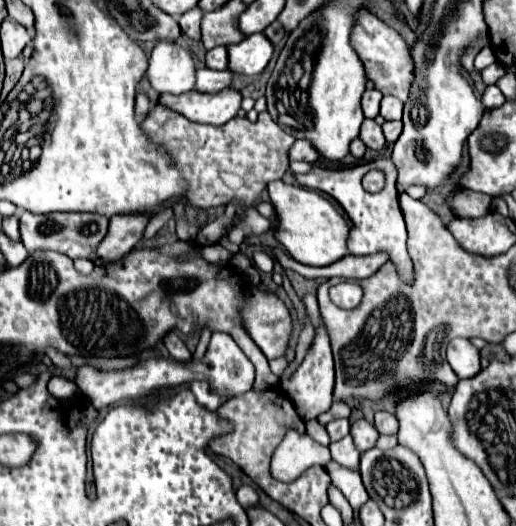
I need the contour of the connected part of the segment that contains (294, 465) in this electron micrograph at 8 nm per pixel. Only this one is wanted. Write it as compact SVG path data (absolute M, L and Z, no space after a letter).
M287 429L287 443L281 443L271 459L271 473L275 479L293 481L313 465L325 467L331 461L329 449L319 445L311 435Z

